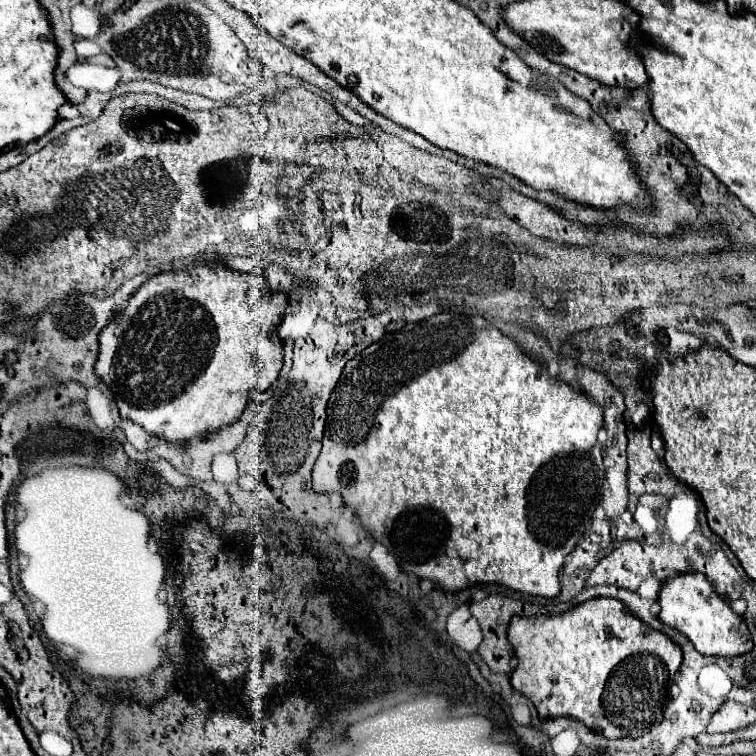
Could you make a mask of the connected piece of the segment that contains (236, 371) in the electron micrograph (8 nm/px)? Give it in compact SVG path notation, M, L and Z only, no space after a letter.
M198 264L190 272L166 272L152 276L130 298L124 314L118 314L100 332L100 356L96 376L114 394L120 416L136 422L148 434L172 444L206 438L234 424L248 406L250 394L268 390L282 368L282 342L274 336L286 296L272 292L262 272L240 274L222 266Z

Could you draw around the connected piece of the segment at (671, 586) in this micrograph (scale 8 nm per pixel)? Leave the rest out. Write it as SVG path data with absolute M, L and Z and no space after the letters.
M680 574L672 580L666 580L662 584L660 596L660 614L658 618L662 624L682 632L700 654L706 656L722 656L722 658L734 658L740 654L748 654L752 650L752 638L742 618L736 616L730 608L730 604L716 594L712 584L706 580L704 574Z

